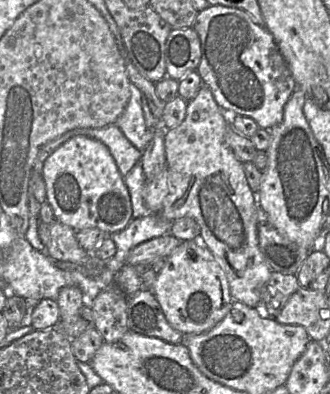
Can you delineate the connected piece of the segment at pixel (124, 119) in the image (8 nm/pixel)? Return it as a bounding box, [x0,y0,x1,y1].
[115,82,155,151]

